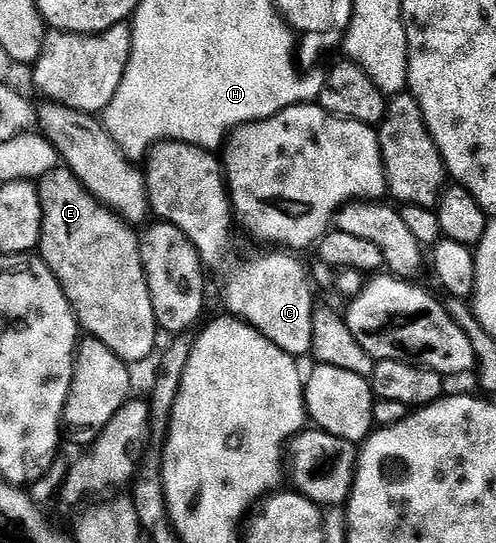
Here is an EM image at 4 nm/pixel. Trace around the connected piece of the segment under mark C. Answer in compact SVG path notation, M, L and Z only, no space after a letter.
M264 250L268 251L252 255L229 269L224 279L224 307L228 310L225 312L263 333L287 355L307 356L312 349L314 317L318 310L308 271L287 250Z

